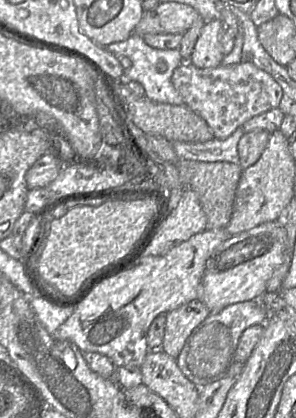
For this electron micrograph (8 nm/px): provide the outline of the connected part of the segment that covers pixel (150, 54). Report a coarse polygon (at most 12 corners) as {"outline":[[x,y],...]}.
{"outline":[[133,33],[105,47],[132,65],[119,80],[141,83],[159,103],[182,105],[172,83],[184,59]]}

